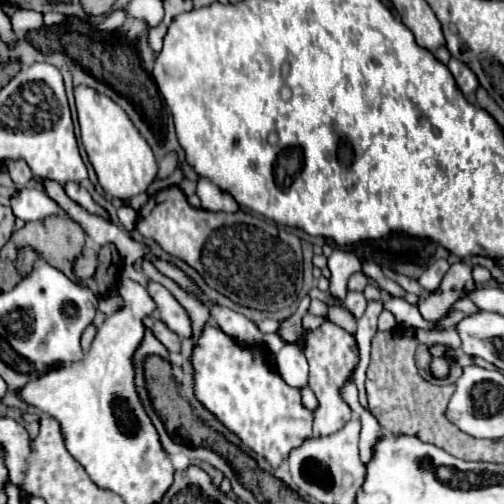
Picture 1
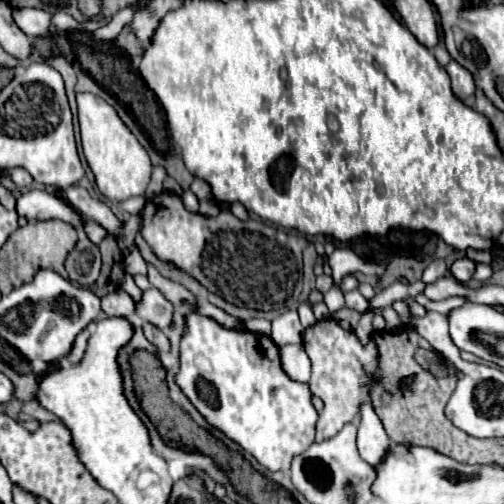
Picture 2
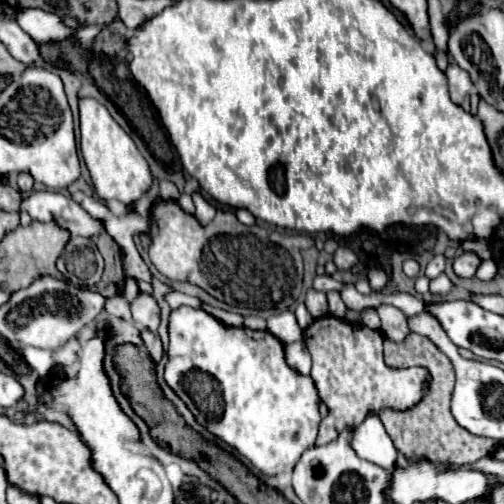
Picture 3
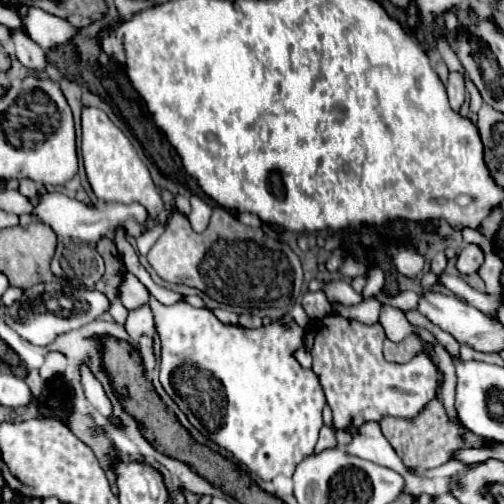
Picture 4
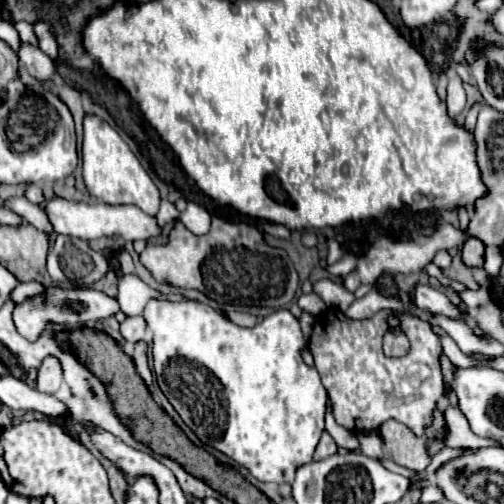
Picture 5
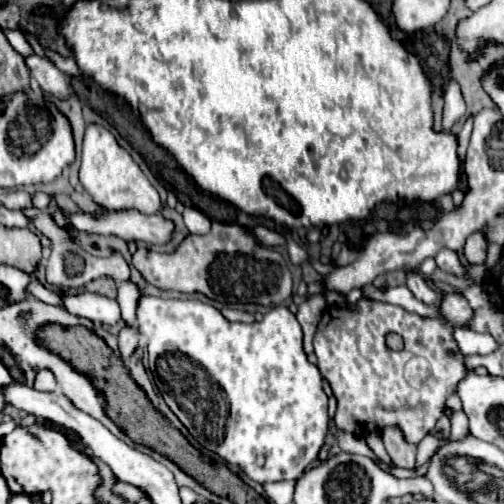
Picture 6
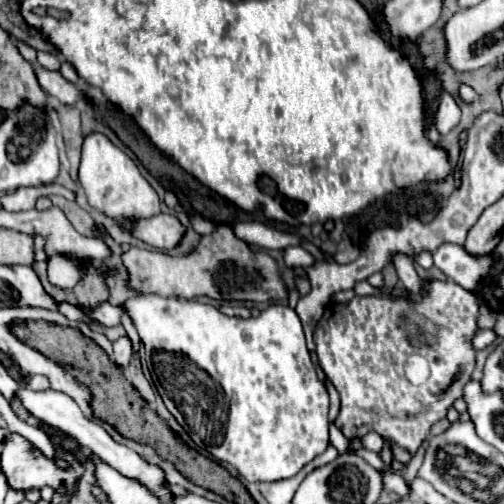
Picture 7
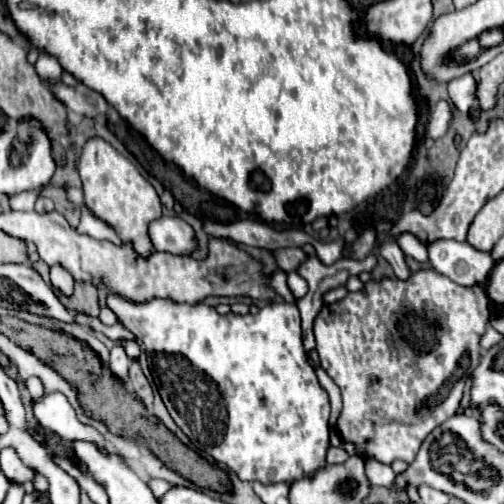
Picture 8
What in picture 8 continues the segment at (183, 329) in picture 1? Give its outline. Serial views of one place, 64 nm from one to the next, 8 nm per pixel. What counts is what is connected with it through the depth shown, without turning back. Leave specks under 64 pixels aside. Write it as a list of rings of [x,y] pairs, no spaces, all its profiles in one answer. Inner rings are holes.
[[[116,344],[112,350],[110,350],[110,368],[112,372],[124,382],[126,380],[126,374],[128,374],[128,368],[130,368],[130,358],[126,356],[126,350],[122,344]]]

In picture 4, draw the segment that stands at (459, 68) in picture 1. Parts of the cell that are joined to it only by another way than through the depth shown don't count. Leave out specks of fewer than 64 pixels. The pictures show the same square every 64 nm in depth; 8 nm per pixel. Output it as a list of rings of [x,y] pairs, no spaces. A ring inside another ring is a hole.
[[[450,72],[450,76],[448,76],[448,84],[446,84],[446,90],[448,90],[450,106],[452,106],[454,110],[460,110],[460,106],[462,106],[462,102],[464,102],[464,96],[466,96],[464,74],[462,74],[462,72]]]

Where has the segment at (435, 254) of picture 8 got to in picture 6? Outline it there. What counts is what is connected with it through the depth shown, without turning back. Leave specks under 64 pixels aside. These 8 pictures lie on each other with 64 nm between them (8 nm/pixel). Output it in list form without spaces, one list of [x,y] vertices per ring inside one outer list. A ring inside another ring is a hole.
[[[442,248],[438,254],[436,254],[436,264],[440,270],[446,270],[446,272],[460,272],[460,276],[464,274],[464,266],[460,264],[458,260],[458,254],[454,250],[448,250],[448,248]]]

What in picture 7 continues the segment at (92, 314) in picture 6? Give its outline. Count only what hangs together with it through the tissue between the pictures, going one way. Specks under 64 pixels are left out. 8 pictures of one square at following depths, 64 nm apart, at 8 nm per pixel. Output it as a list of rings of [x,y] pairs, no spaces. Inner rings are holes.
[[[102,302],[94,308],[82,308],[88,318],[94,322],[100,322],[102,326],[116,326],[120,324],[120,306],[114,306],[110,302]]]

